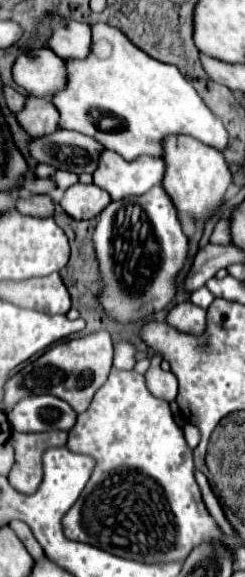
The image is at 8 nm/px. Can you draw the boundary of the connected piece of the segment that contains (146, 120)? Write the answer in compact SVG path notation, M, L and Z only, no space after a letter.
M93 24L91 26L91 52L83 60L65 60L67 82L65 88L53 94L53 104L59 110L59 126L65 130L75 130L85 136L95 138L107 150L121 154L125 160L133 160L141 154L161 156L161 140L167 134L187 134L201 140L207 146L223 150L229 136L223 128L223 122L203 104L195 88L183 78L183 74L169 64L157 62L141 48L137 48L119 28L109 24Z

